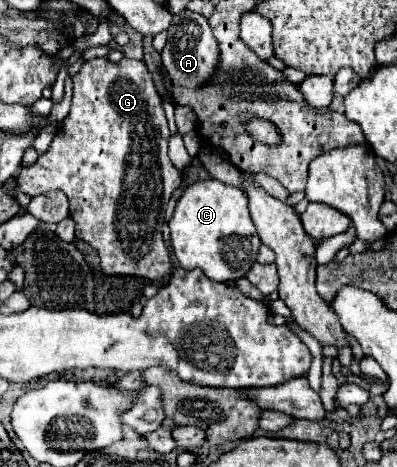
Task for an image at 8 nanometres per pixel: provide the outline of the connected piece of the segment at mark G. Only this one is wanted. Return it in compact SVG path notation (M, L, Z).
M96 58L84 62L80 72L72 76L72 82L72 108L62 120L60 132L32 166L24 166L20 170L16 176L16 192L38 196L60 188L70 202L70 216L76 222L76 238L88 242L98 252L104 274L142 276L152 282L162 282L172 270L168 250L162 240L164 210L172 192L180 186L180 172L168 158L170 132L152 74L142 60L124 58L122 62L110 62L108 58Z

